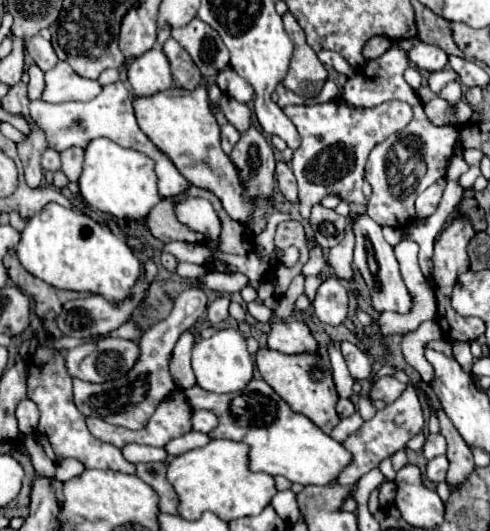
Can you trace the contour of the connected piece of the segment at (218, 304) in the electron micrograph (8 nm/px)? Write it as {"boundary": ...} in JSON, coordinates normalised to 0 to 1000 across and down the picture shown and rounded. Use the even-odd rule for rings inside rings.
{"boundary":[[[443,559],[427,578],[422,578],[422,605],[431,612],[443,612],[451,605],[463,601],[463,578],[467,578],[467,563],[463,559]]]}

